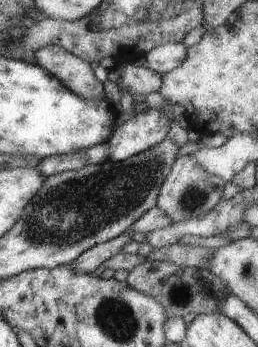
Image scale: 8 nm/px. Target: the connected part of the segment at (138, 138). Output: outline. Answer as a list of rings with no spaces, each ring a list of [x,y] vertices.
[[[150,108],[124,118],[124,121],[115,127],[114,135],[106,142],[108,157],[105,160],[127,160],[153,145],[158,145],[166,137],[170,122],[163,114]]]

